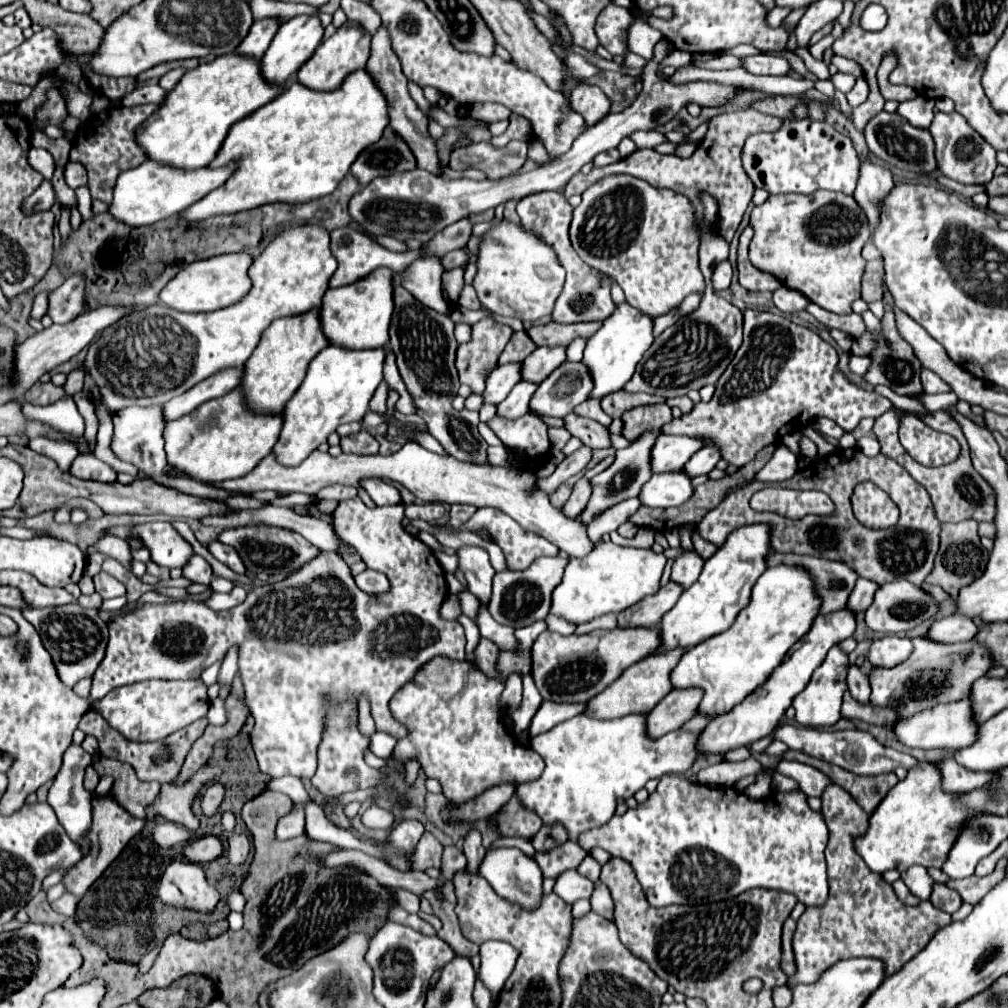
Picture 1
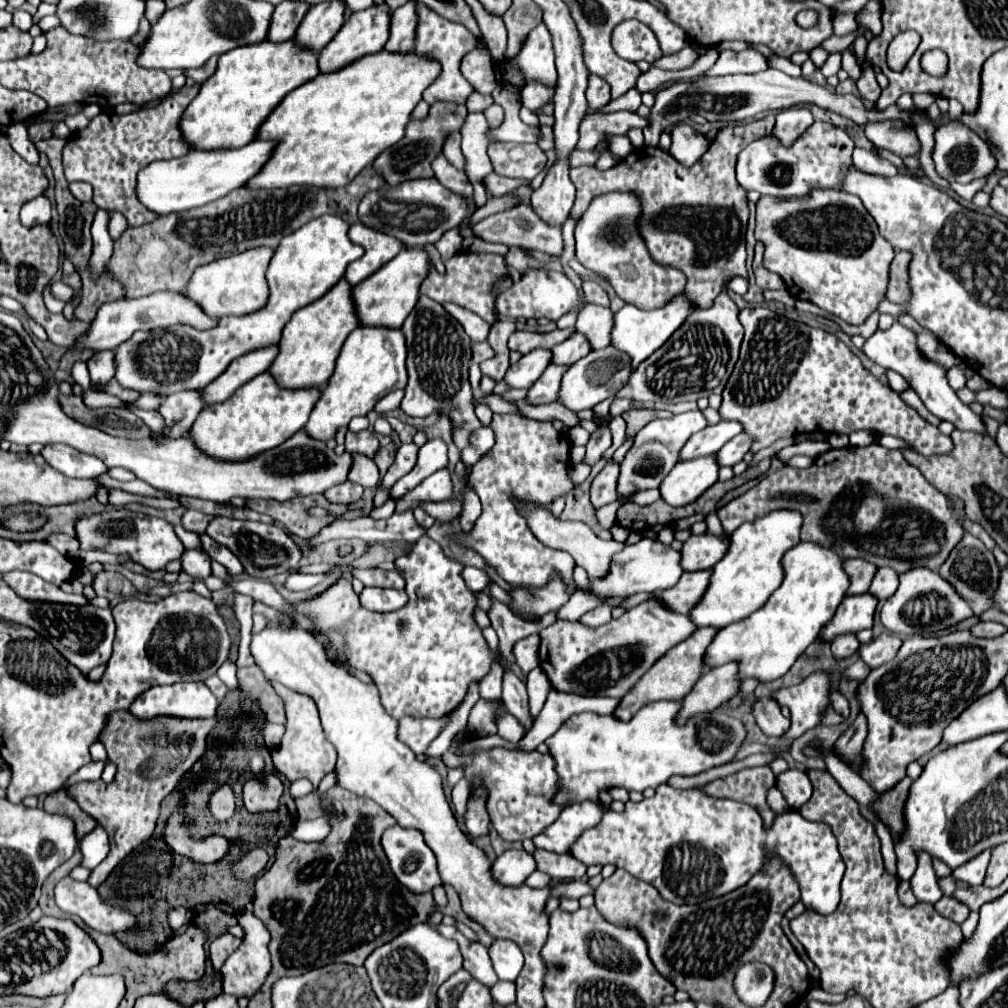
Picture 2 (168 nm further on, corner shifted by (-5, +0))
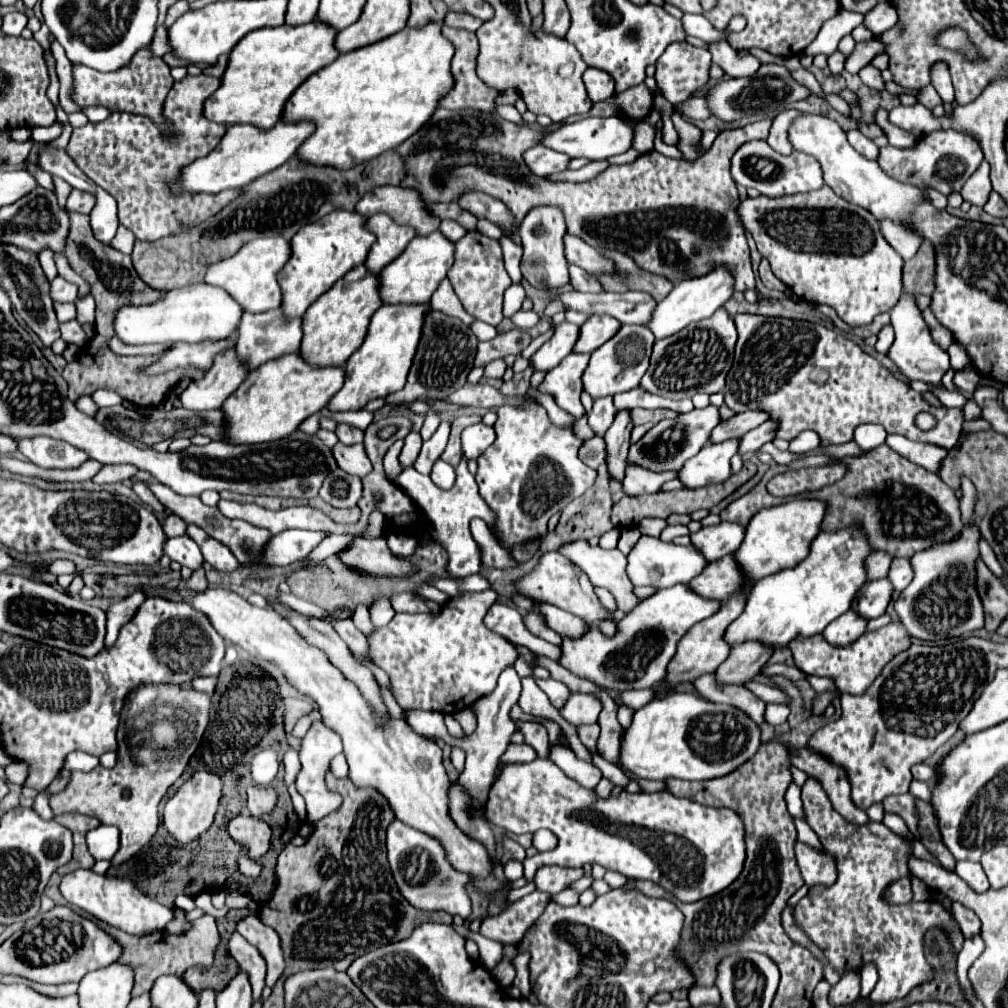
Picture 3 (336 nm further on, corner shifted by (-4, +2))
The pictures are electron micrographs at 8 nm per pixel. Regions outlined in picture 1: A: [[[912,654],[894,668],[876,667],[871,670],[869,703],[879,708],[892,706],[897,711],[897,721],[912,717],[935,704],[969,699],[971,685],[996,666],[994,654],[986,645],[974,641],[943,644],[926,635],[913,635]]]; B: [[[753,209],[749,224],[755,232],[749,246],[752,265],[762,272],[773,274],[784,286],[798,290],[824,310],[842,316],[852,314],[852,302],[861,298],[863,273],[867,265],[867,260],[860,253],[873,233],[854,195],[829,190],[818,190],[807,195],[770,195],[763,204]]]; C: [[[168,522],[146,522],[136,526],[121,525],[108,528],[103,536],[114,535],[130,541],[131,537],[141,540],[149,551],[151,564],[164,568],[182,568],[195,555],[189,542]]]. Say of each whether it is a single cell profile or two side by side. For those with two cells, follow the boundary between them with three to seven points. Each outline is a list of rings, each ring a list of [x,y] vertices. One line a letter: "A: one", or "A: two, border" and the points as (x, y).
A: one
B: one
C: one

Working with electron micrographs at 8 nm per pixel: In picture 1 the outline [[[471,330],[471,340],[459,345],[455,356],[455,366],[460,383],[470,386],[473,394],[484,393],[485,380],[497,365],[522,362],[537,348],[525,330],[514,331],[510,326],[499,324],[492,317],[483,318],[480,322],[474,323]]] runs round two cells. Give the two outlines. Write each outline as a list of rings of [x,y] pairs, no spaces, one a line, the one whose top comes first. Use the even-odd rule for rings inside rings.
[[[492,317],[474,323],[471,330],[471,340],[459,345],[455,366],[460,383],[470,386],[473,394],[483,394],[485,380],[499,365],[498,357],[514,330],[510,326],[499,324]]]
[[[525,330],[519,332],[514,331],[510,341],[506,343],[504,350],[498,357],[499,365],[509,362],[522,362],[530,353],[537,348],[531,338],[526,334]]]

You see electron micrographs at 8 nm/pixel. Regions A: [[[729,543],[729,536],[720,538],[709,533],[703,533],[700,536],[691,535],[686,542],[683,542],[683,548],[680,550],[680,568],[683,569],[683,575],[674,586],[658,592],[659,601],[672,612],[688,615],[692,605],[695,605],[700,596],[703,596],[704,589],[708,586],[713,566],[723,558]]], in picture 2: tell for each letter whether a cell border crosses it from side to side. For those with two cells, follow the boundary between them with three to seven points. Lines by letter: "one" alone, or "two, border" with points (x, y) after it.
A: two, border (711, 570), (697, 571), (683, 571)

